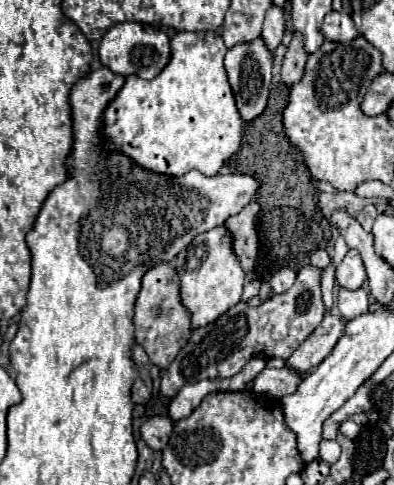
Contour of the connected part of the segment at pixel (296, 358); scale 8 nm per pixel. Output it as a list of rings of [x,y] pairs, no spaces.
[[[327,312],[315,332],[293,352],[289,360],[285,360],[285,364],[293,366],[301,374],[309,368],[315,368],[323,358],[331,354],[337,340],[341,338],[341,332],[345,332],[345,320]]]

